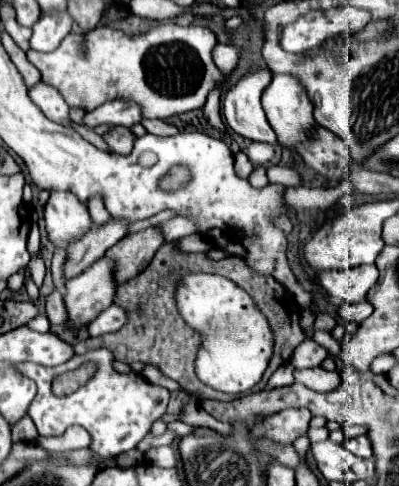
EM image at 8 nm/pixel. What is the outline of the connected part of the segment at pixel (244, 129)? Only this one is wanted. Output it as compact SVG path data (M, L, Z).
M262 67L252 69L226 93L222 103L222 113L226 125L238 135L250 141L274 145L276 133L270 127L260 103L264 87L268 87L270 81L272 81L270 71Z

